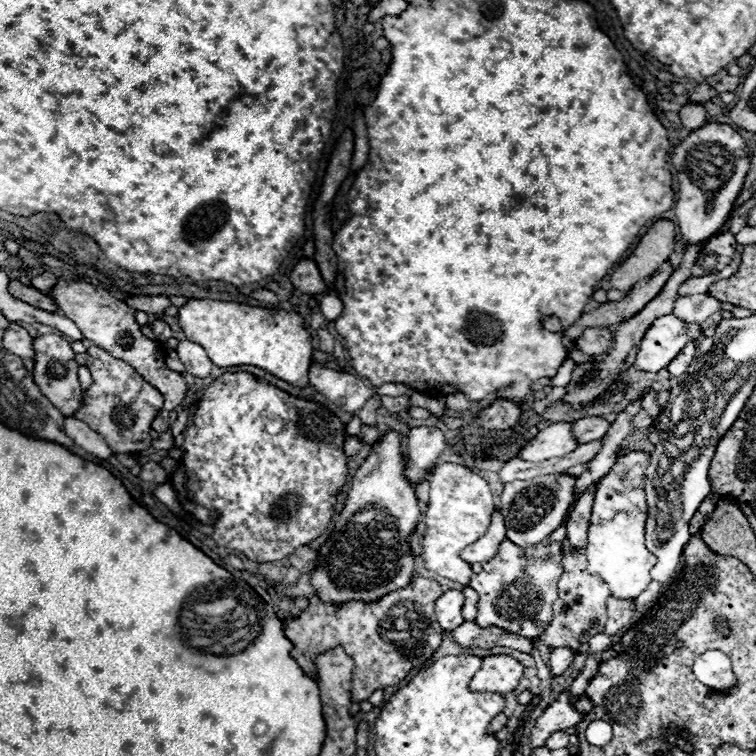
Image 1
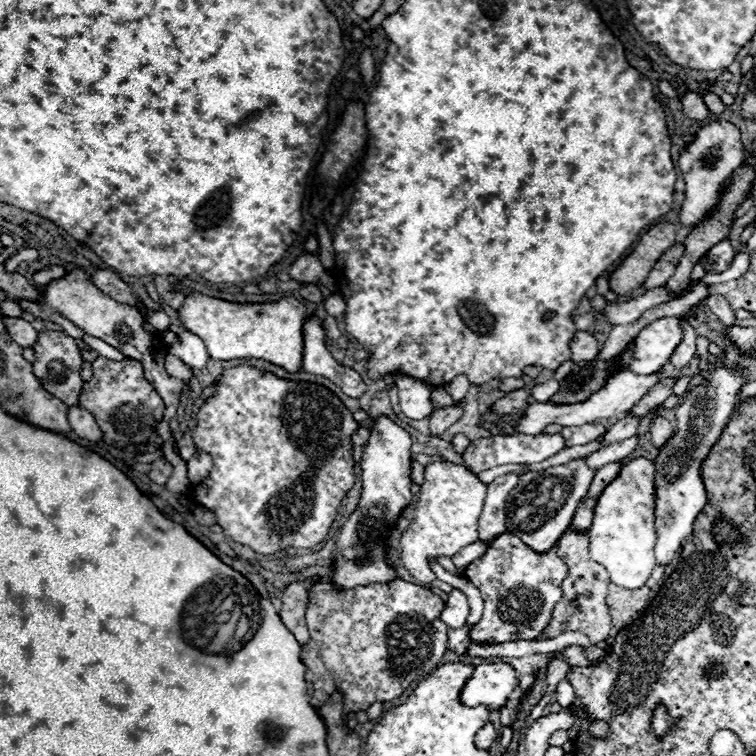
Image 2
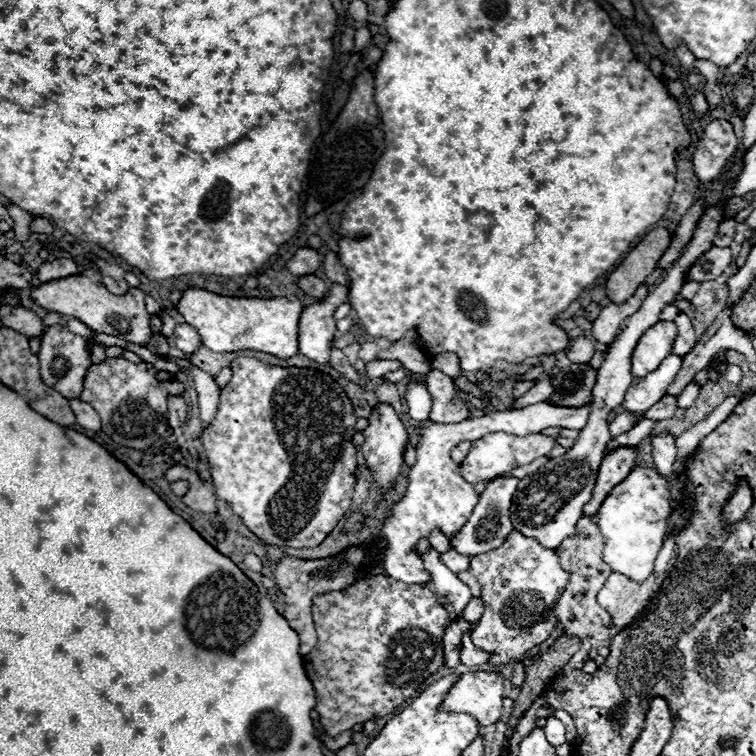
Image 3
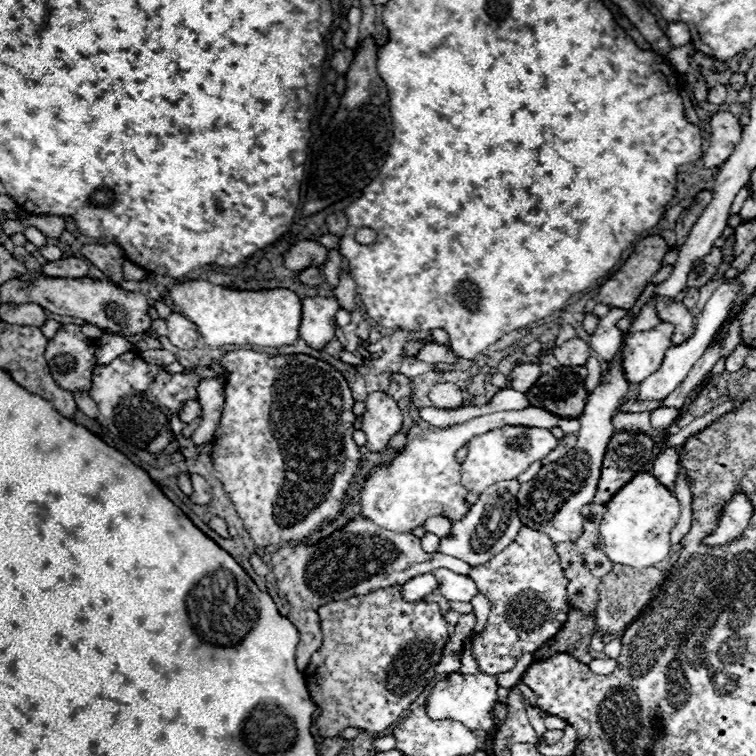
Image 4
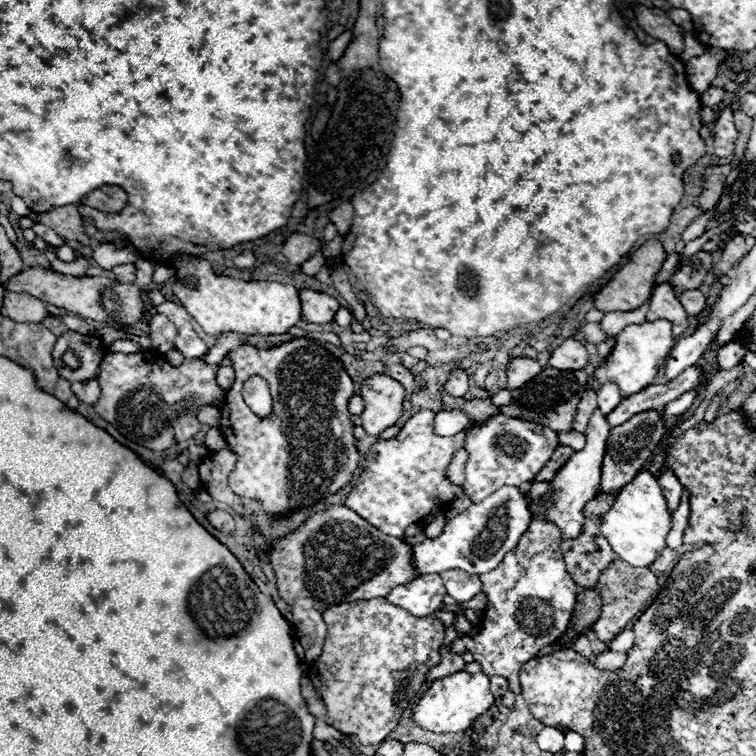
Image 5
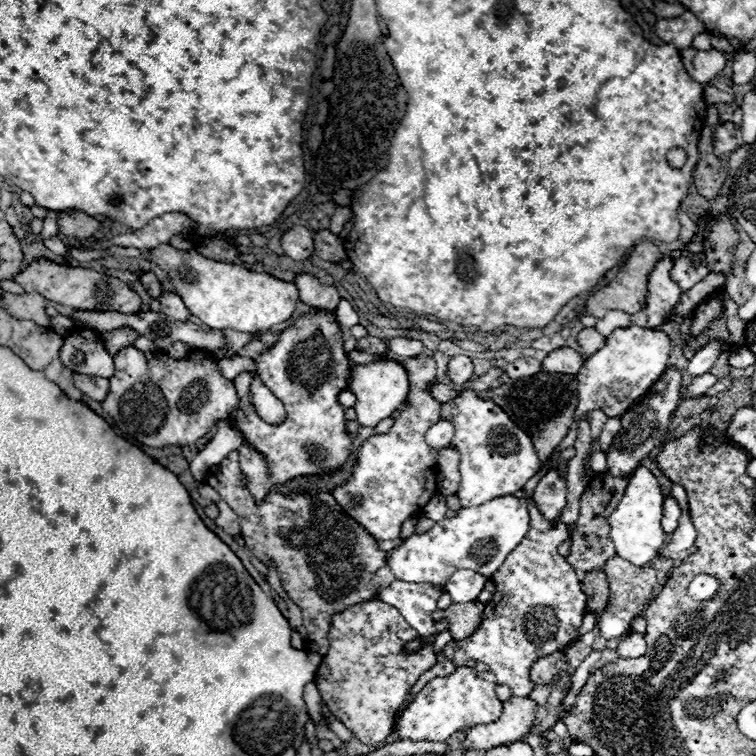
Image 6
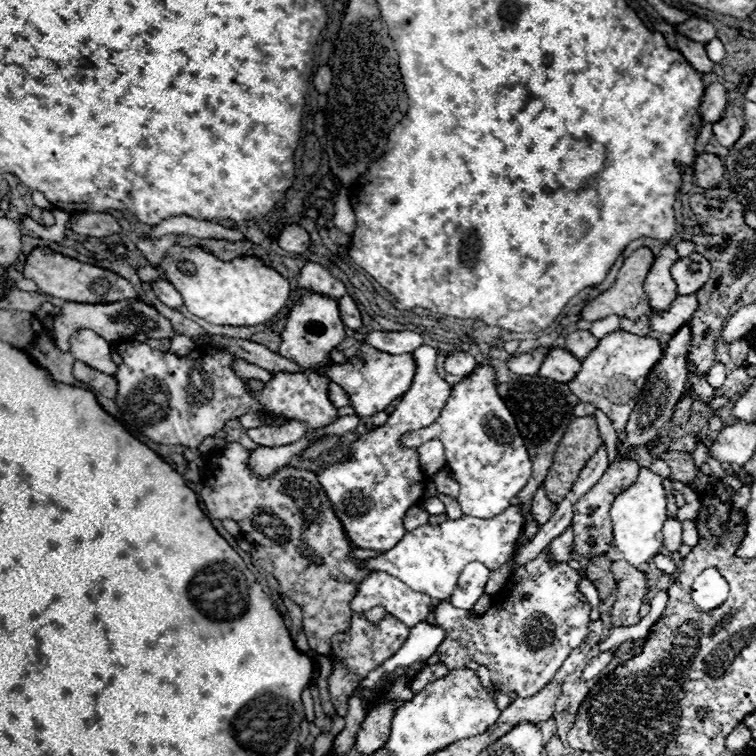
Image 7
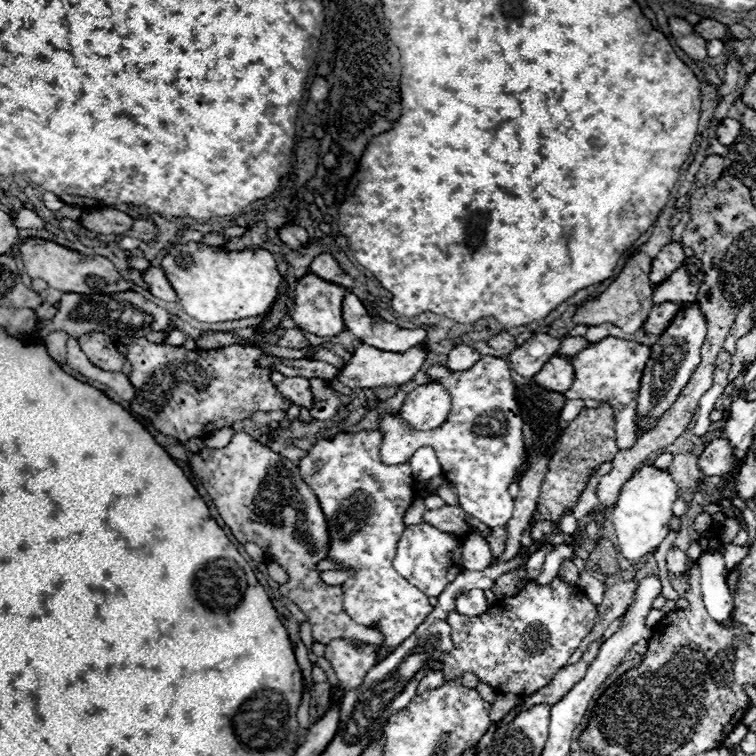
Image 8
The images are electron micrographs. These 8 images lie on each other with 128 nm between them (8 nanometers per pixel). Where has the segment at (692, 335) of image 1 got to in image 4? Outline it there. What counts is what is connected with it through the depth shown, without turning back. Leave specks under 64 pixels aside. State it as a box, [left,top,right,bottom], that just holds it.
[622,322,674,384]

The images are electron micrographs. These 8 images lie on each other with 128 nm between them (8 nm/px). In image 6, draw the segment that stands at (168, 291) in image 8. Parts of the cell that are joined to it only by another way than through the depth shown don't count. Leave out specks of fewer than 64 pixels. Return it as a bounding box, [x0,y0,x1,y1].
[160,292,192,320]

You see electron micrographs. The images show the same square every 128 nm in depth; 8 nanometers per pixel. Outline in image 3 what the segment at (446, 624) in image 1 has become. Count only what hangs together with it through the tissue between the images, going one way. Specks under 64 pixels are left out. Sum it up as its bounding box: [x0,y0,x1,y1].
[422,546,472,616]

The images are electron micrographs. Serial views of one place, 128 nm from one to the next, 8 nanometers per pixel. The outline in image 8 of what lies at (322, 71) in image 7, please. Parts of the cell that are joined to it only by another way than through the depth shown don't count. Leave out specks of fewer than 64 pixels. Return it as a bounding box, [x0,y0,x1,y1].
[309,76,330,102]

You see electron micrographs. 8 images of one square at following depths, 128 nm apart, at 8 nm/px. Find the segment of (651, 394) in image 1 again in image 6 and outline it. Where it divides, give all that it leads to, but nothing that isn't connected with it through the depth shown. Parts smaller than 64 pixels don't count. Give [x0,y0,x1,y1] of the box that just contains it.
[662,498,680,534]

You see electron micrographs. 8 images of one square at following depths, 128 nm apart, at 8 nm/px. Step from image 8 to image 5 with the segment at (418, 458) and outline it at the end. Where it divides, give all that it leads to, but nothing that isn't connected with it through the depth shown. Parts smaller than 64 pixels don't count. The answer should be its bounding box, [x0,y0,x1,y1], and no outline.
[434,410,472,436]

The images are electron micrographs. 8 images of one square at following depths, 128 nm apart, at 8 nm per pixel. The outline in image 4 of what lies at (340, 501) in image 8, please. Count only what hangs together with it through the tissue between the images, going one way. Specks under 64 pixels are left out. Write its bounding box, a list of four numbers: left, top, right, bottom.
[360,406,580,602]

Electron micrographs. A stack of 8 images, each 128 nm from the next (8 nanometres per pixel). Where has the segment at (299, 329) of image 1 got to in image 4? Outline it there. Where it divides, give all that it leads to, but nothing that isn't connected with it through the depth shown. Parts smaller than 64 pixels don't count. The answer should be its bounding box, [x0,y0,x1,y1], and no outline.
[170,280,302,346]

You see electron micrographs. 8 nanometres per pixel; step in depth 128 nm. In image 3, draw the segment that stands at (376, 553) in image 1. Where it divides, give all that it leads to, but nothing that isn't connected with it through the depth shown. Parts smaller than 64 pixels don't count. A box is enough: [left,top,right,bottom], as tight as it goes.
[362,404,408,488]

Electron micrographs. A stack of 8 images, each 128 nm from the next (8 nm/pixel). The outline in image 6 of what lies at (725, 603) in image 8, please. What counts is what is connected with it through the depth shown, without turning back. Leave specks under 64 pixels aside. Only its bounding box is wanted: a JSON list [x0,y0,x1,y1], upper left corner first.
[688,574,718,600]

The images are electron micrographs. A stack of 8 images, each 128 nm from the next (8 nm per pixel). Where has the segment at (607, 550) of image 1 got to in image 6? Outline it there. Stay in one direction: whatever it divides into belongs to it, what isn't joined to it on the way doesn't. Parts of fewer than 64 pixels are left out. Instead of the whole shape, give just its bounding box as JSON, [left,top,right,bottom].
[608,466,668,566]

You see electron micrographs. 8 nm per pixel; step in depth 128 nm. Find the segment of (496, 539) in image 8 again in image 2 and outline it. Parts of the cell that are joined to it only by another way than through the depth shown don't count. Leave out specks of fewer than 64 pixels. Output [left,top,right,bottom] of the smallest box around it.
[478,474,518,544]

